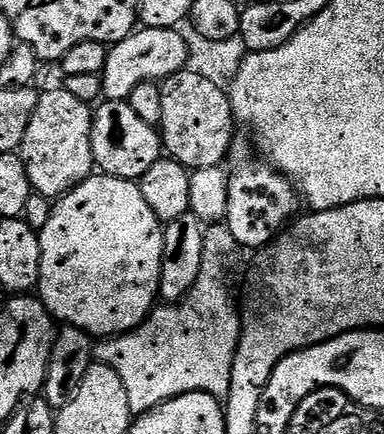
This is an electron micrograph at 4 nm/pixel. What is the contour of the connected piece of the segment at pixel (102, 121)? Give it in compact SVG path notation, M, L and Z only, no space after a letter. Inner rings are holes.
M106 100L93 109L93 114L92 154L99 173L115 176L121 180L138 182L141 181L144 174L148 174L148 170L152 170L152 166L156 166L158 160L163 159L164 145L159 129L155 125L144 122L144 118L140 118L140 114L136 114L136 110L132 110L129 102L124 100Z

